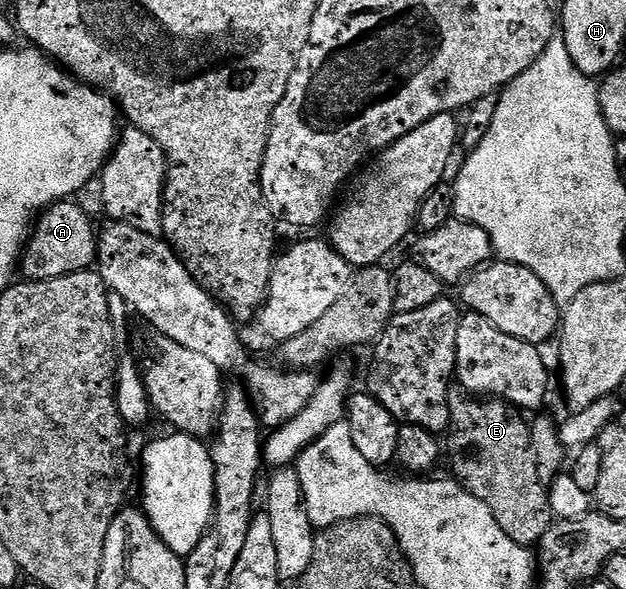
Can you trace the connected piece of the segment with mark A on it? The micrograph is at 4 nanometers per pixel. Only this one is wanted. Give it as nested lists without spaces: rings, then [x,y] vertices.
[[[74,200],[56,202],[37,215],[20,259],[20,274],[23,279],[32,282],[56,280],[72,272],[89,270],[95,265],[98,256],[96,222],[94,226],[93,220],[86,215],[85,208],[76,203]]]

